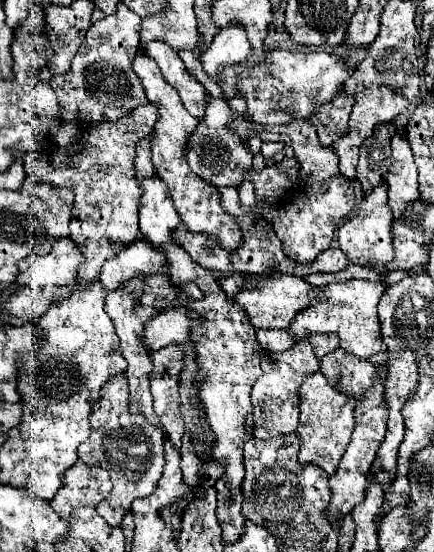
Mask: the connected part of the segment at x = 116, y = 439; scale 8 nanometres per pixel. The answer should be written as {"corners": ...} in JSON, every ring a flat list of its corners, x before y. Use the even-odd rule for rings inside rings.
{"corners":[[119,373,119,377,113,377,113,381,101,389,101,401,91,417,91,437,79,445,79,459,87,465,107,469,113,481,111,493,97,505,97,513,109,525,119,525,121,517,129,513,133,499,147,497,157,487,165,463,161,457,161,445,161,429,153,429,145,417,129,413,129,385,125,385,125,373]]}

